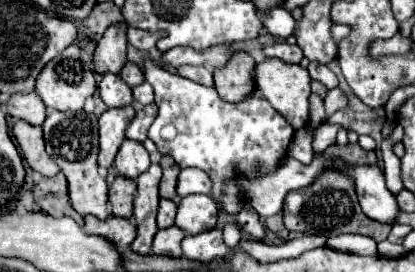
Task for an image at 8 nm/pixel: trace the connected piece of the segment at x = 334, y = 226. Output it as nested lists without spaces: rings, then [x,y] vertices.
[[[326,169],[324,173],[320,173],[320,179],[308,185],[308,189],[298,189],[288,193],[288,197],[284,199],[284,225],[288,231],[300,231],[324,237],[358,233],[372,237],[376,243],[384,241],[390,233],[390,225],[382,225],[364,217],[354,191],[354,181],[348,175],[340,173],[338,169]]]

